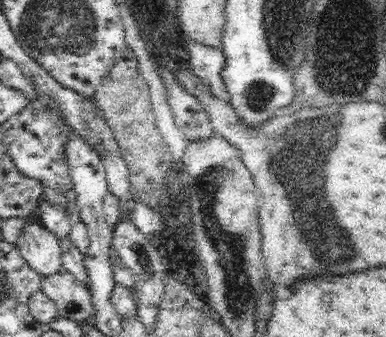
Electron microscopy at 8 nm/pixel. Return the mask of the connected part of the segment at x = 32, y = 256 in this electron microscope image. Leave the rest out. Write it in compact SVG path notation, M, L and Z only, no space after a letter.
M30 220L16 245L36 275L46 278L64 272L60 236Z

